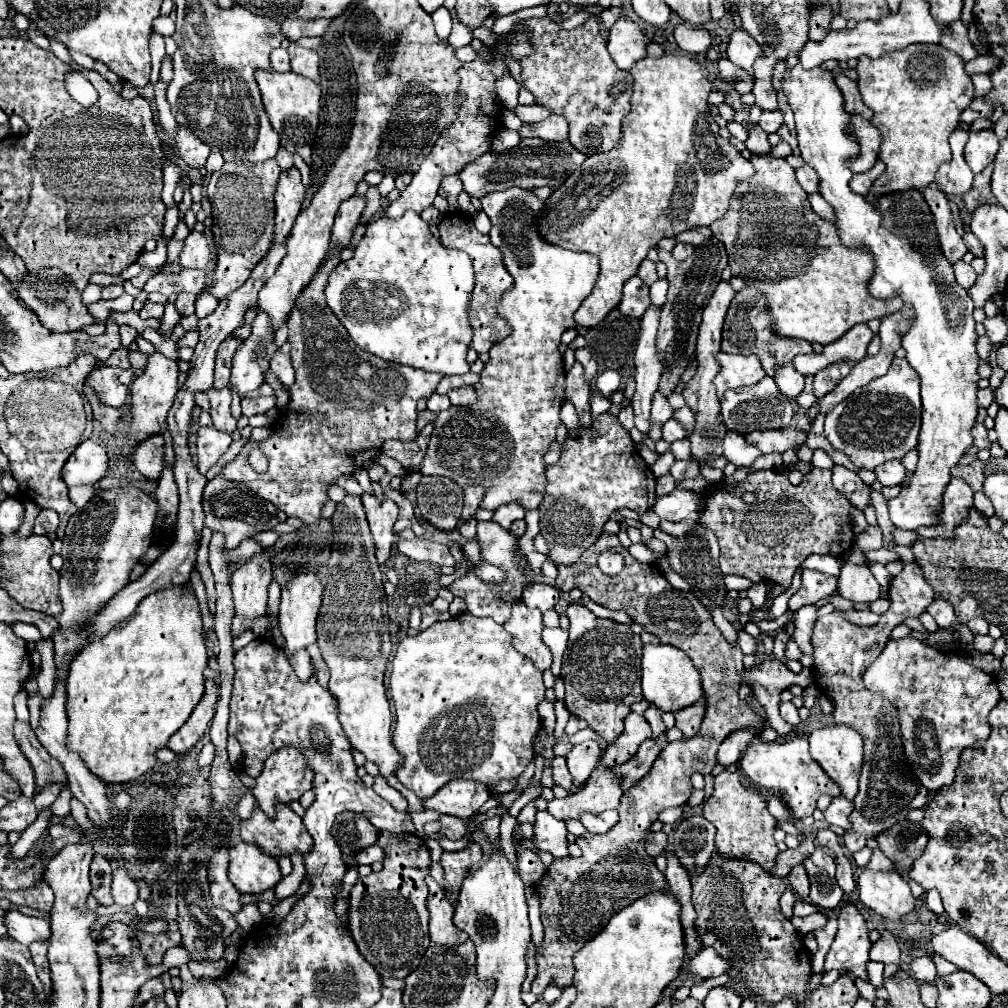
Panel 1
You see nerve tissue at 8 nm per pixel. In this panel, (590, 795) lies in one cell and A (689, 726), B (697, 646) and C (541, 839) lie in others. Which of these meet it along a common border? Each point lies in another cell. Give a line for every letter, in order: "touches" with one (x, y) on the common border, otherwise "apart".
A: apart
B: touches (619, 800)
C: touches (555, 815)

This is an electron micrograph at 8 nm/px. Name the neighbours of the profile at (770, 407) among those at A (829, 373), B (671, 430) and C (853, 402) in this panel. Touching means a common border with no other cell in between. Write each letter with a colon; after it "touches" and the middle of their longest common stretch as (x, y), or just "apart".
A: apart
B: apart
C: apart

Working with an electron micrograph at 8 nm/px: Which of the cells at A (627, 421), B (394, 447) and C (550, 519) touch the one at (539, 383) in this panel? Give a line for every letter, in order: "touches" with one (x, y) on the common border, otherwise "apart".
A: apart
B: touches (427, 446)
C: touches (544, 486)

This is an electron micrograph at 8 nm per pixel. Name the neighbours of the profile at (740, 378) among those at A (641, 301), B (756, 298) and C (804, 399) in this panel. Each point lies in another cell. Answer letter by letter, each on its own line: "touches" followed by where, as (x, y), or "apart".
A: apart
B: touches (748, 354)
C: apart

